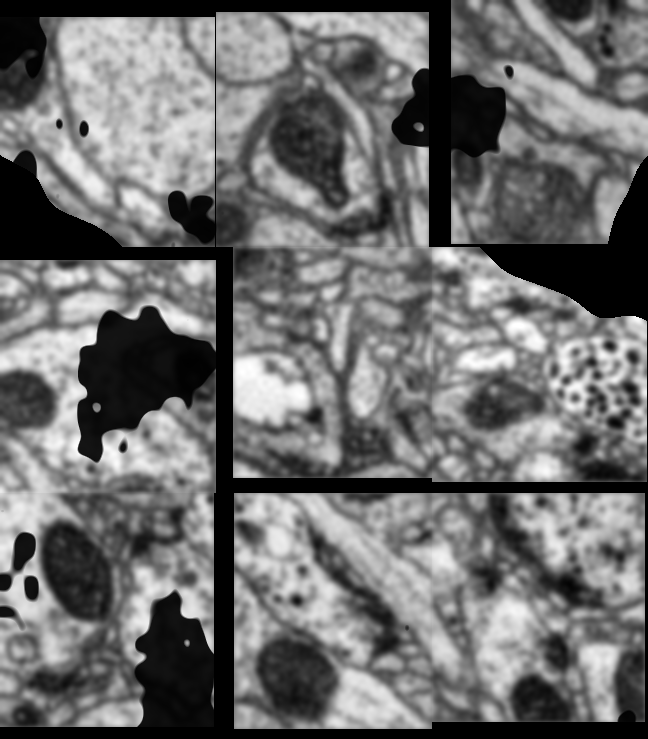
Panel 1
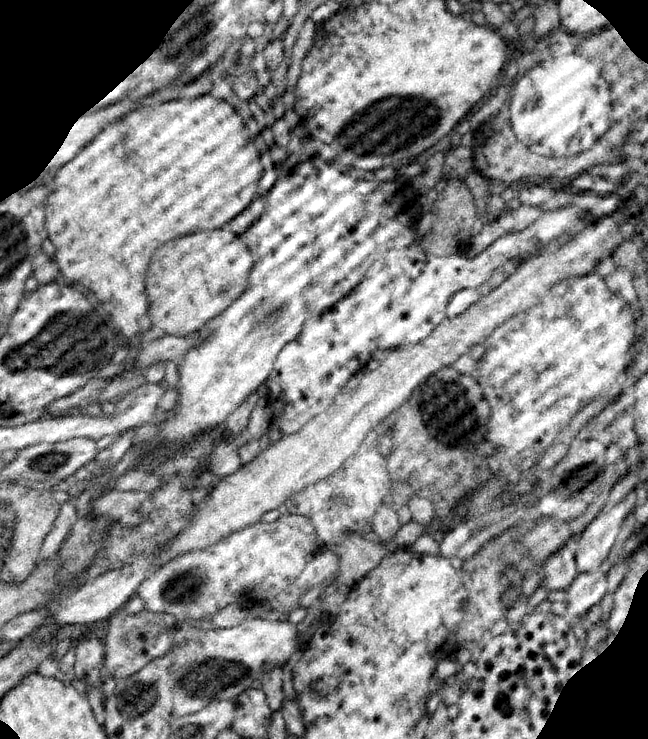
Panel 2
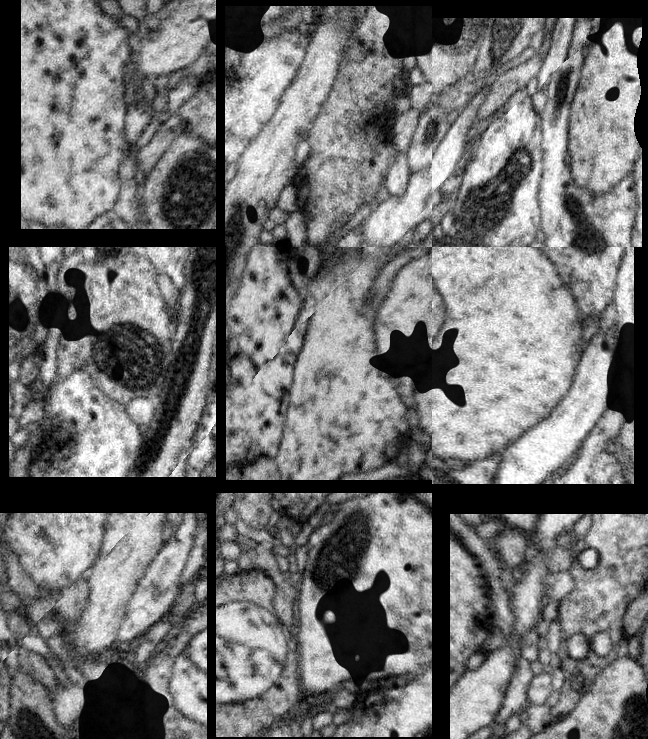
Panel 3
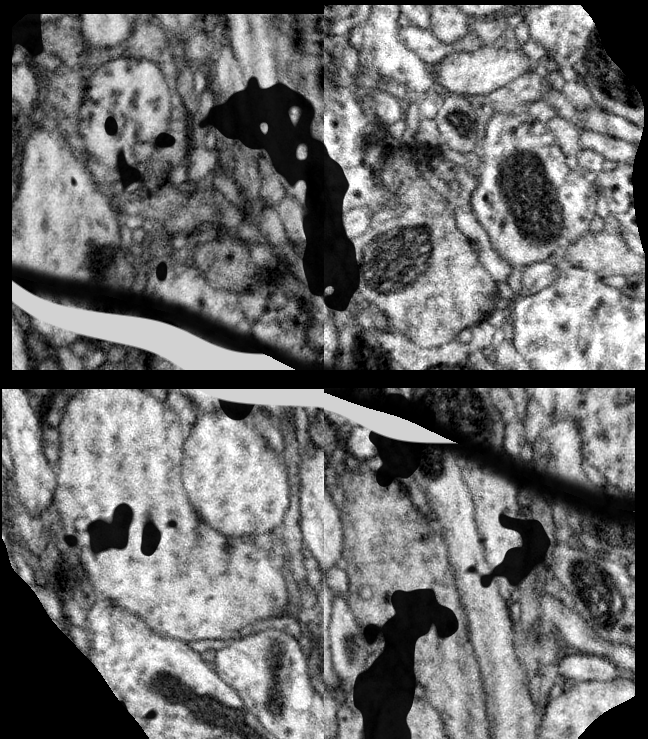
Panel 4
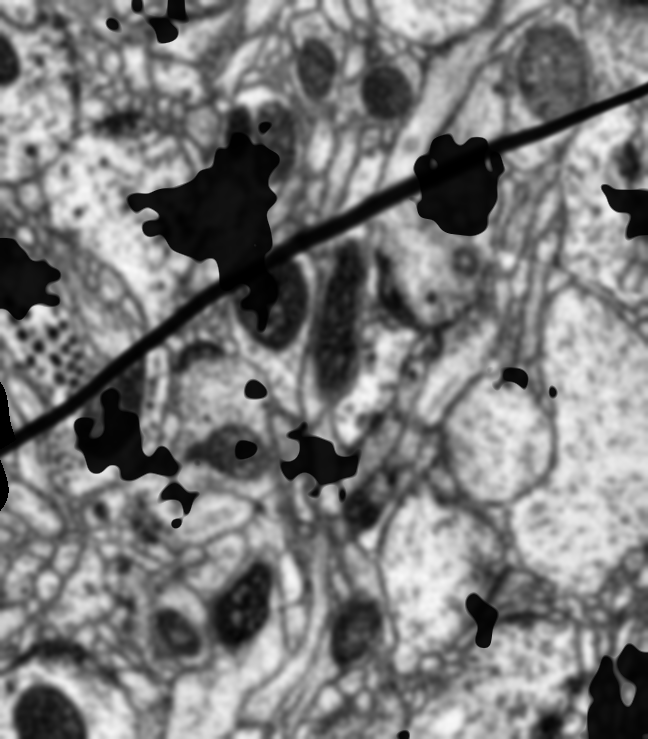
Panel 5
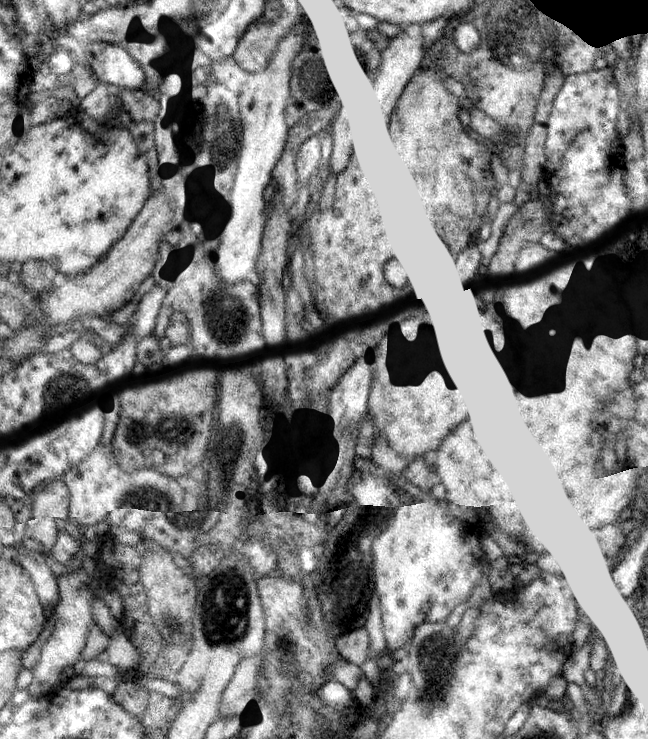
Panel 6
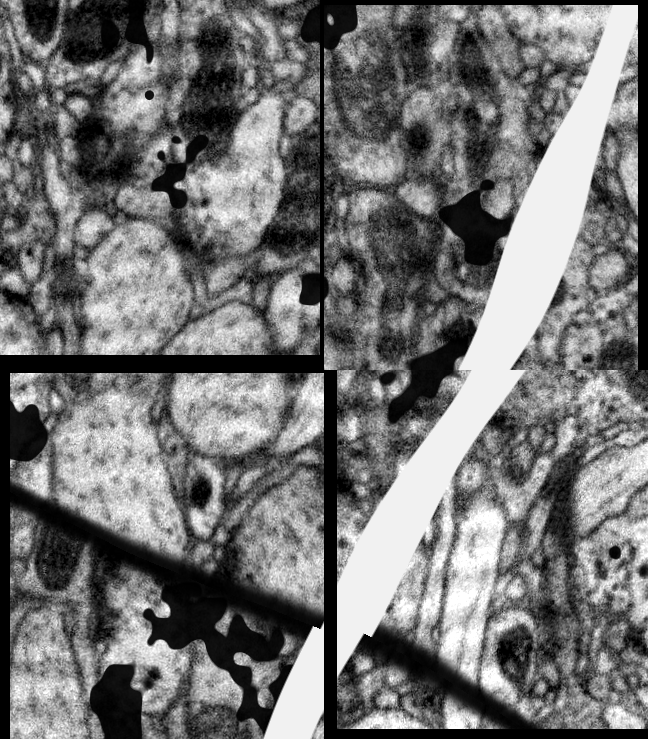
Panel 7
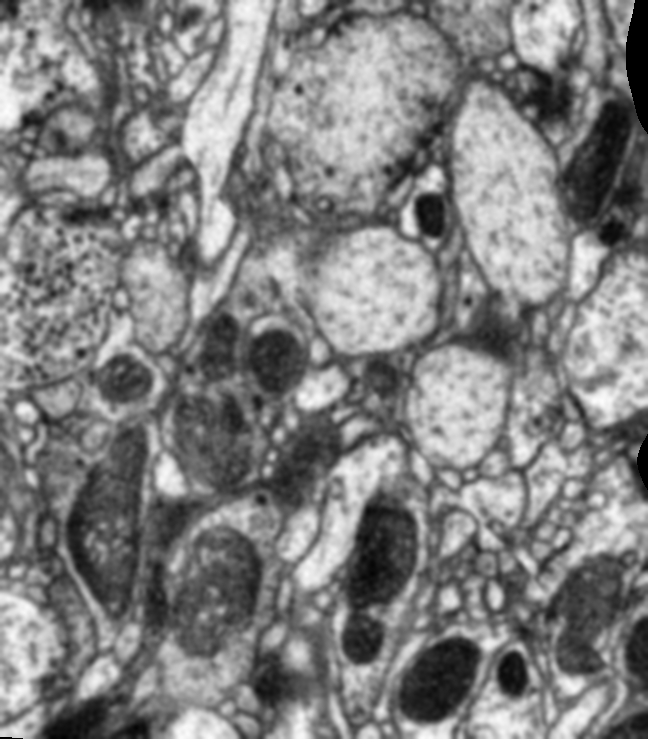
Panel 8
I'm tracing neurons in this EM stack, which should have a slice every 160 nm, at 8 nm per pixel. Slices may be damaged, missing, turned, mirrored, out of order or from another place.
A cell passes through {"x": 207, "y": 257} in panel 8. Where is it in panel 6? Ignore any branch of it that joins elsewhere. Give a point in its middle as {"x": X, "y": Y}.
{"x": 263, "y": 99}

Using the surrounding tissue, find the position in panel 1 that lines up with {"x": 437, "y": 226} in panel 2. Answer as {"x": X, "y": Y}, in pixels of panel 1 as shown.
{"x": 168, "y": 504}

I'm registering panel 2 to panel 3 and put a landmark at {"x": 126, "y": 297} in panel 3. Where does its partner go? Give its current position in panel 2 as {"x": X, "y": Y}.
{"x": 418, "y": 466}

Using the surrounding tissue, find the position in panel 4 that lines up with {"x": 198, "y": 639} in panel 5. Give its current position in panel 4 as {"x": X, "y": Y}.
{"x": 320, "y": 93}

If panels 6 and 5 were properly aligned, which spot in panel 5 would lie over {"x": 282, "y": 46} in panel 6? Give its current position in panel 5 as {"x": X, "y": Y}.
{"x": 345, "y": 56}

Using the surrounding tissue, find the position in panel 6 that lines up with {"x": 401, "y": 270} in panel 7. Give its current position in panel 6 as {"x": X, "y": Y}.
{"x": 213, "y": 499}

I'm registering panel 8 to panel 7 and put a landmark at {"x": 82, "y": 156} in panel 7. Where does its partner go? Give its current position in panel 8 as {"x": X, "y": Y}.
{"x": 502, "y": 559}

